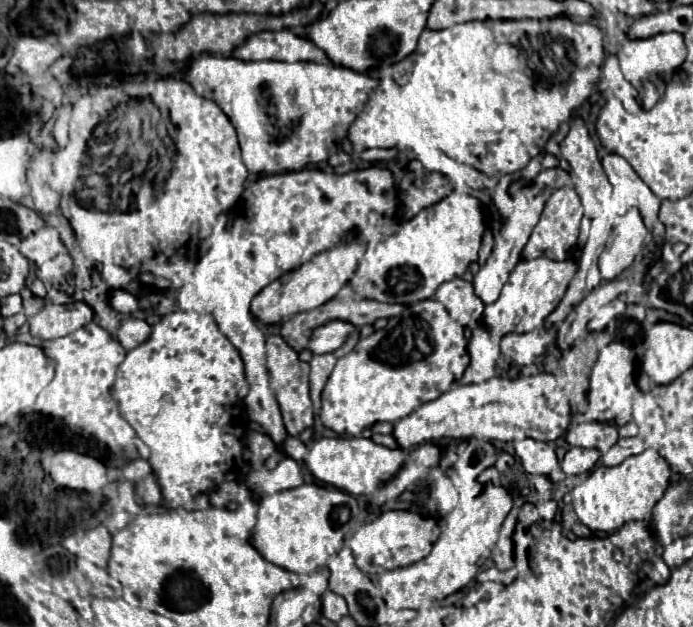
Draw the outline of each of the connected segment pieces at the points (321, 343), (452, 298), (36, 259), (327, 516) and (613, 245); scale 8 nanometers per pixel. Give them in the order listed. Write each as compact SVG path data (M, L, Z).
M330 320L330 324L318 326L312 332L312 338L308 342L308 350L314 354L326 354L336 352L354 332L352 324L342 324L342 320Z
M454 278L446 282L436 290L434 300L438 300L462 328L468 330L482 328L484 302L476 296L470 282L462 278Z
M46 226L46 228L40 228L38 232L30 234L26 240L22 240L18 244L18 250L30 262L44 264L46 260L50 260L56 254L64 252L64 246L62 246L62 242L58 238L58 232L54 228L50 228L50 226Z
M300 484L290 490L282 490L272 496L262 496L258 504L258 524L252 534L254 548L272 564L278 568L286 568L296 574L312 574L328 564L328 558L334 556L344 546L346 540L346 528L342 526L340 518L348 510L348 496L344 492L338 492L334 488L316 486L316 484Z
M630 208L626 212L620 228L622 232L612 232L598 260L604 280L614 280L622 270L626 270L634 262L634 258L644 252L646 236L650 234L636 208Z

